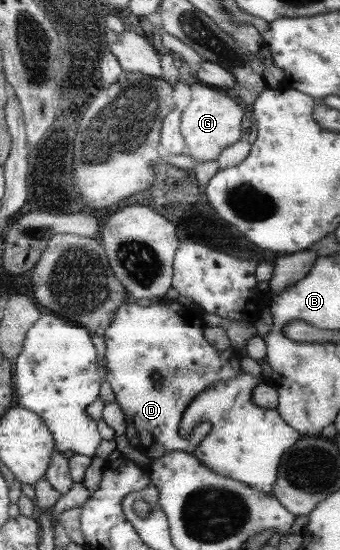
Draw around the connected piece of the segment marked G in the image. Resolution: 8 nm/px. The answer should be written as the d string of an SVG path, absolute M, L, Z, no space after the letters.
M195 83L190 86L192 97L189 105L181 115L181 131L186 141L186 153L191 155L195 162L207 162L218 160L219 155L235 144L241 138L241 120L245 116L245 110L241 106L235 106L235 100L229 98L229 94L219 94L217 90L211 90L203 83Z

